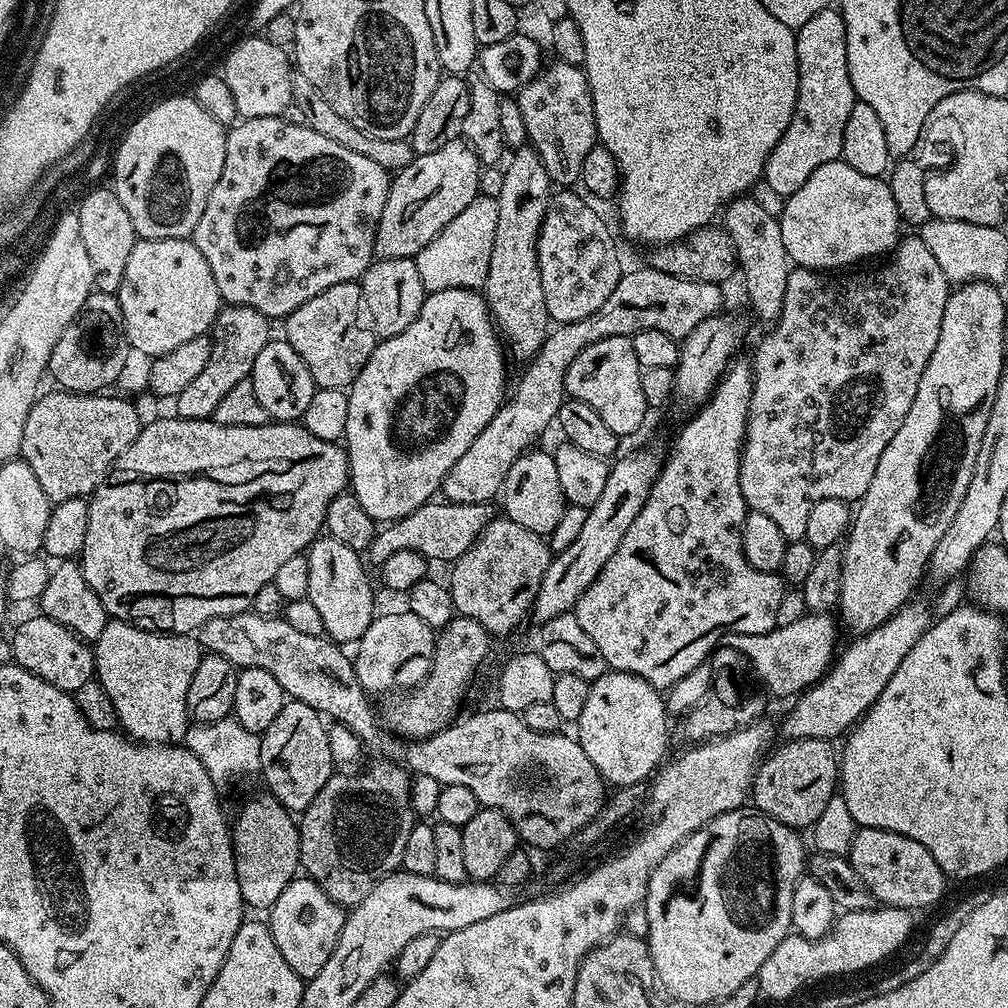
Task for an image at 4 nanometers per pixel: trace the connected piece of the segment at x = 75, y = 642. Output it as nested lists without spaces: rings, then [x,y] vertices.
[[[35,615],[22,621],[17,626],[16,633],[11,633],[15,663],[30,670],[30,674],[50,682],[50,686],[58,686],[58,690],[69,694],[76,693],[78,686],[94,678],[96,654],[93,645],[48,616]]]

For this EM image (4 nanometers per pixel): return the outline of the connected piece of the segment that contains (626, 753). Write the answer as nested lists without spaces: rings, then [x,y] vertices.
[[[615,670],[605,671],[604,675],[591,681],[591,686],[586,707],[574,722],[575,735],[582,750],[586,750],[586,756],[594,762],[600,776],[609,785],[623,786],[647,781],[669,755],[670,713],[661,689],[634,673]]]

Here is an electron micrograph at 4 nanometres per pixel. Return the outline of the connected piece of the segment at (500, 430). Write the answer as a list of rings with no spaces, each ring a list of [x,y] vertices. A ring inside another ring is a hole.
[[[645,266],[633,272],[625,271],[620,277],[614,294],[590,314],[578,322],[553,327],[544,339],[536,357],[527,365],[516,384],[516,393],[509,395],[490,418],[490,422],[470,442],[470,450],[454,462],[442,485],[442,496],[453,504],[487,504],[504,487],[504,479],[519,456],[533,447],[532,444],[548,427],[553,427],[556,415],[560,413],[566,399],[564,379],[570,362],[588,344],[610,336],[632,337],[638,330],[662,330],[675,340],[683,341],[706,318],[721,311],[724,296],[721,285],[710,282],[687,280],[674,274],[660,272],[657,268]]]

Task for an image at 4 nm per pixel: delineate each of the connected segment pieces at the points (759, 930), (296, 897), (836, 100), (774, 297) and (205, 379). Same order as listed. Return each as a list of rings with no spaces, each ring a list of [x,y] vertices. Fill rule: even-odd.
[[[743,807],[729,812],[720,812],[713,820],[706,822],[698,830],[694,830],[678,847],[670,850],[666,858],[656,861],[655,868],[651,869],[648,893],[644,895],[642,906],[649,919],[649,930],[646,937],[650,958],[653,959],[654,970],[659,987],[669,997],[680,1000],[687,1006],[703,1006],[706,1002],[714,1002],[718,998],[726,998],[726,994],[734,994],[742,982],[753,979],[760,968],[774,954],[774,950],[782,941],[789,939],[793,931],[792,907],[794,906],[794,886],[798,886],[801,876],[805,875],[804,868],[804,840],[795,828],[770,818],[759,810],[744,812]]]
[[[297,878],[286,886],[286,890],[282,890],[282,894],[278,894],[278,902],[267,909],[266,923],[274,942],[278,942],[278,950],[282,950],[282,958],[290,962],[290,970],[307,982],[318,974],[318,970],[322,970],[322,966],[326,966],[342,934],[345,915],[345,909],[331,900],[318,882]]]
[[[829,6],[818,10],[810,22],[795,29],[796,49],[798,50],[798,102],[794,106],[794,114],[790,118],[790,126],[786,126],[786,134],[764,163],[762,180],[770,184],[771,189],[787,198],[794,195],[798,186],[818,170],[818,166],[826,166],[826,162],[842,157],[842,134],[846,134],[846,121],[850,119],[850,110],[858,103],[856,91],[850,82],[850,70],[846,62],[846,22],[835,7]]]
[[[748,194],[728,201],[722,209],[722,220],[723,216],[722,227],[734,242],[736,262],[742,276],[744,272],[744,288],[748,291],[748,300],[758,319],[775,322],[782,314],[782,298],[786,298],[786,278],[790,271],[780,221],[777,217],[766,214]]]
[[[229,304],[221,307],[216,315],[216,322],[210,329],[212,353],[210,362],[206,362],[206,370],[182,390],[182,394],[174,397],[176,404],[175,415],[182,420],[207,420],[212,417],[214,410],[218,410],[218,402],[238,382],[249,379],[252,375],[254,358],[262,354],[262,346],[266,346],[270,339],[268,333],[269,317],[258,310],[241,304]]]

